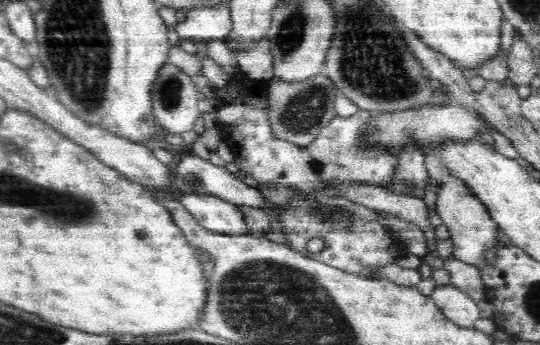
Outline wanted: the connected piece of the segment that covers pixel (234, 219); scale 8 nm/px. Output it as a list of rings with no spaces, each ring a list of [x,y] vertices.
[[[209,194],[179,195],[185,209],[207,230],[221,234],[250,234],[241,206]]]

